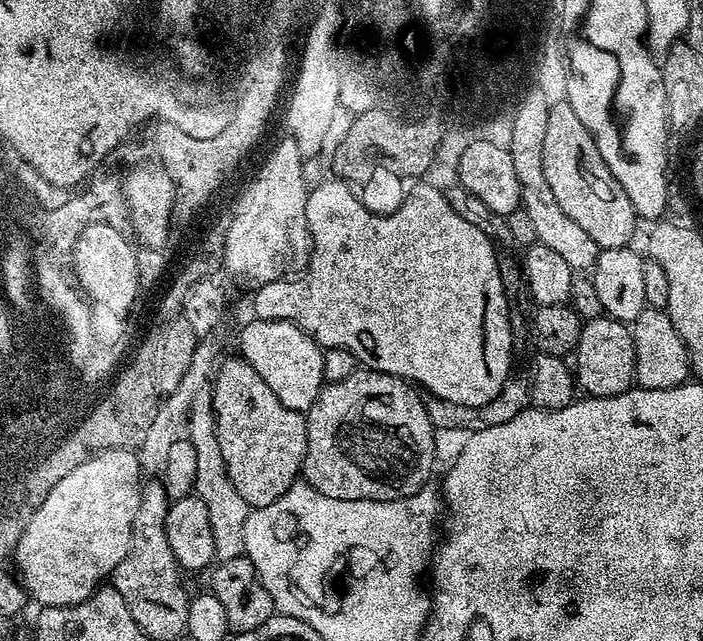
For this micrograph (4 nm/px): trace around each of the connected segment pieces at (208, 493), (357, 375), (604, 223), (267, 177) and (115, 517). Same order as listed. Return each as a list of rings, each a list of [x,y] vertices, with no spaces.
[[[209,391],[199,392],[192,402],[188,426],[188,439],[194,446],[197,461],[193,491],[206,506],[210,530],[213,531],[216,557],[221,561],[243,555],[245,520],[250,509],[245,499],[234,489],[225,472],[225,463],[222,462],[221,450],[218,448],[216,418],[213,414],[212,395]]]
[[[358,370],[354,374],[350,374],[350,378],[342,378],[342,382],[325,383],[314,406],[310,406],[306,413],[308,425],[306,426],[306,454],[302,469],[303,479],[314,490],[318,490],[318,494],[326,494],[326,498],[342,498],[343,500],[401,500],[420,491],[431,481],[428,479],[431,478],[432,468],[434,469],[436,464],[434,429],[430,418],[427,417],[424,399],[425,397],[409,381],[385,372]]]
[[[567,102],[553,103],[549,107],[546,118],[546,139],[542,141],[542,170],[546,170],[546,182],[554,194],[554,199],[558,201],[558,206],[562,206],[563,212],[584,233],[594,238],[596,245],[600,248],[627,248],[633,243],[632,235],[636,232],[636,224],[638,225],[634,206],[630,206],[626,190],[622,190],[621,183],[603,161],[590,130],[586,130],[586,126],[578,122],[578,114],[574,114],[574,110]]]
[[[292,138],[282,141],[264,160],[256,177],[232,208],[232,221],[227,221],[223,271],[251,286],[270,284],[281,279],[280,259],[292,240],[292,227],[305,219],[310,184],[304,181],[304,165],[299,146]]]
[[[131,448],[106,449],[101,452],[89,455],[87,460],[77,466],[76,469],[65,471],[61,478],[52,489],[43,493],[44,501],[35,505],[35,512],[30,518],[29,525],[26,526],[25,533],[22,534],[21,541],[18,542],[17,550],[14,555],[16,562],[15,571],[24,585],[24,591],[28,593],[33,601],[37,600],[37,605],[45,608],[57,608],[58,606],[70,606],[82,602],[91,596],[97,588],[101,587],[111,577],[112,571],[126,558],[126,550],[130,550],[130,534],[134,526],[134,514],[138,514],[138,502],[140,501],[140,490],[142,487],[142,471],[139,468],[138,458],[135,451]]]

